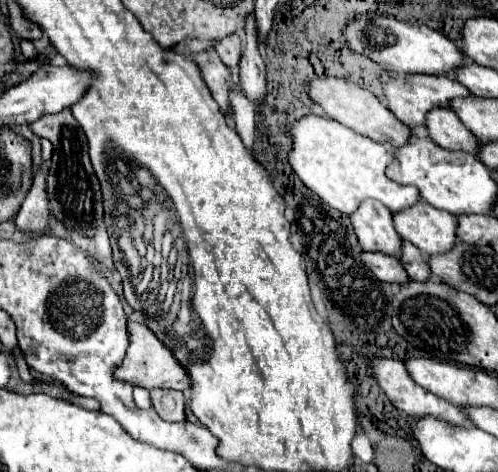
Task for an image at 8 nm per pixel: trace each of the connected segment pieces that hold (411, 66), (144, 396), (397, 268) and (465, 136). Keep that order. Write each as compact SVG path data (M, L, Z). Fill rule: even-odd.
M359 16L357 20L349 22L345 28L345 38L351 46L351 50L369 56L383 68L407 76L407 74L449 74L463 66L465 54L463 50L449 40L445 34L427 28L427 26L413 26L395 20L393 16L377 16L373 20Z
M133 386L133 398L135 398L135 404L139 408L151 408L151 398L149 398L149 390L147 388Z
M363 252L361 260L381 282L389 282L389 284L409 282L409 274L397 256L387 256L381 252Z
M451 108L431 110L425 126L431 134L431 140L441 148L479 156L481 142L475 138L473 132L469 132L469 128L457 118L457 114Z

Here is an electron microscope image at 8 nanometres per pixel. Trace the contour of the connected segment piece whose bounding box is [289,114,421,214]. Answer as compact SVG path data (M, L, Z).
M303 116L293 126L293 150L289 154L291 168L297 172L301 182L311 188L331 208L353 214L359 202L375 198L383 202L391 212L401 212L415 206L421 196L415 186L401 186L387 178L385 168L395 160L393 152L371 138L353 132L351 128L337 124L325 116Z

